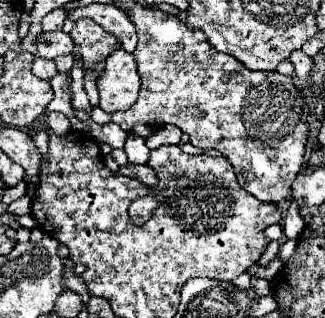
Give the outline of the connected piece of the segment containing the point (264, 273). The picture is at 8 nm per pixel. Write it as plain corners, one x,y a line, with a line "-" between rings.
274,259
274,261
268,263
266,267
258,267
258,265
254,265
254,267
250,267
248,271
252,273
252,277
260,277
260,279
268,279
268,281
272,281
272,279
276,277
276,273
280,271
280,267
282,267
280,259

